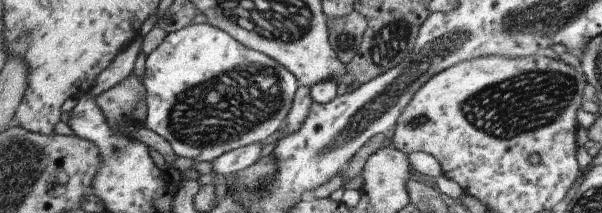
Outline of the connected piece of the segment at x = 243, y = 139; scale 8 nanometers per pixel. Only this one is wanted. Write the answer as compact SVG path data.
M208 22L168 33L158 47L147 55L143 78L147 89L143 116L147 117L147 126L167 138L179 156L185 156L193 163L213 163L229 151L267 140L273 132L283 127L300 86L298 76L278 60L267 53L249 50L233 40L231 34Z

